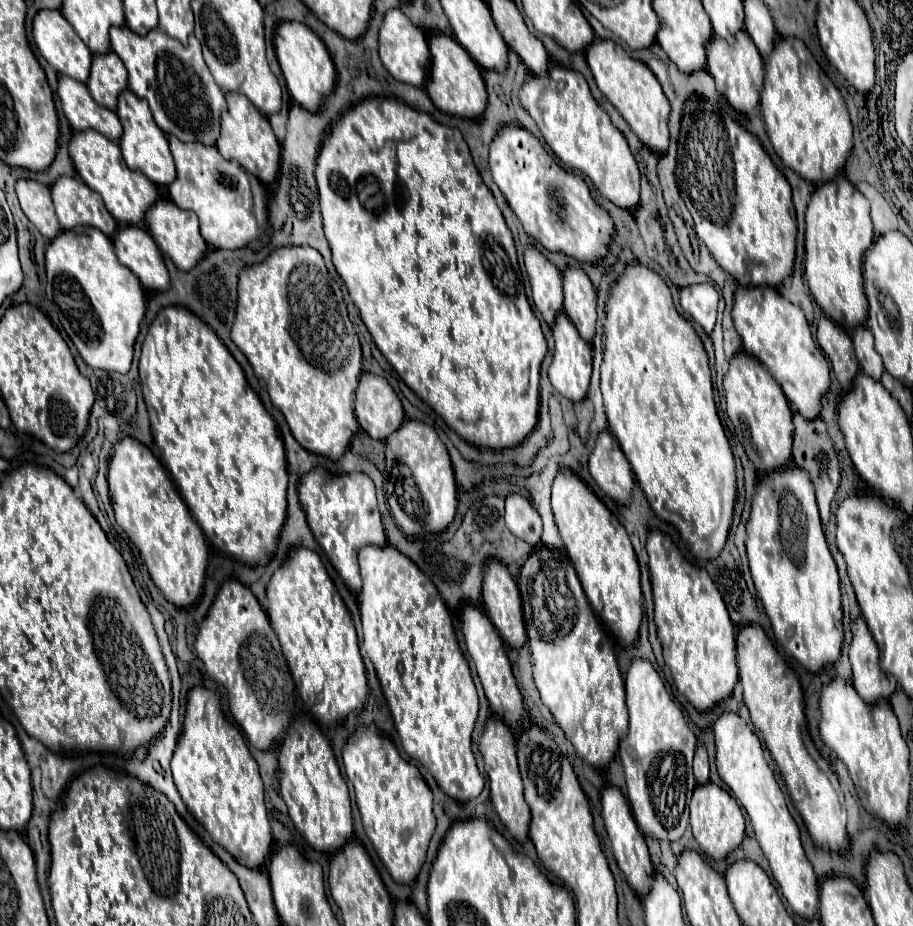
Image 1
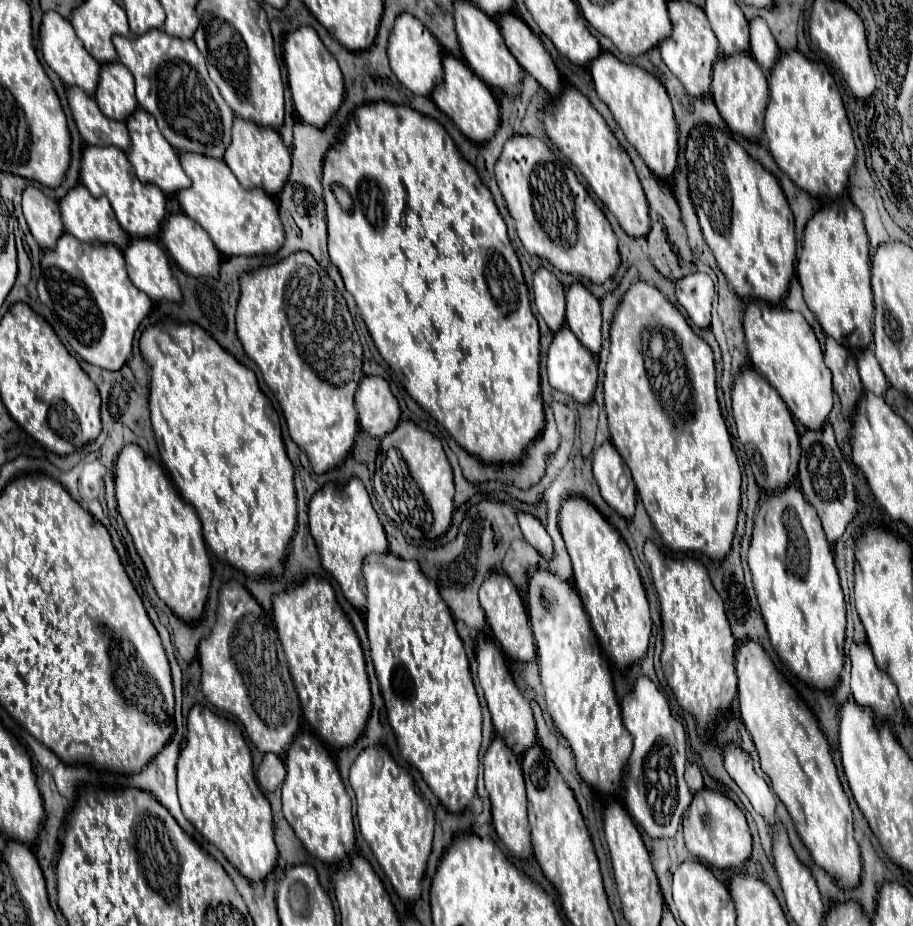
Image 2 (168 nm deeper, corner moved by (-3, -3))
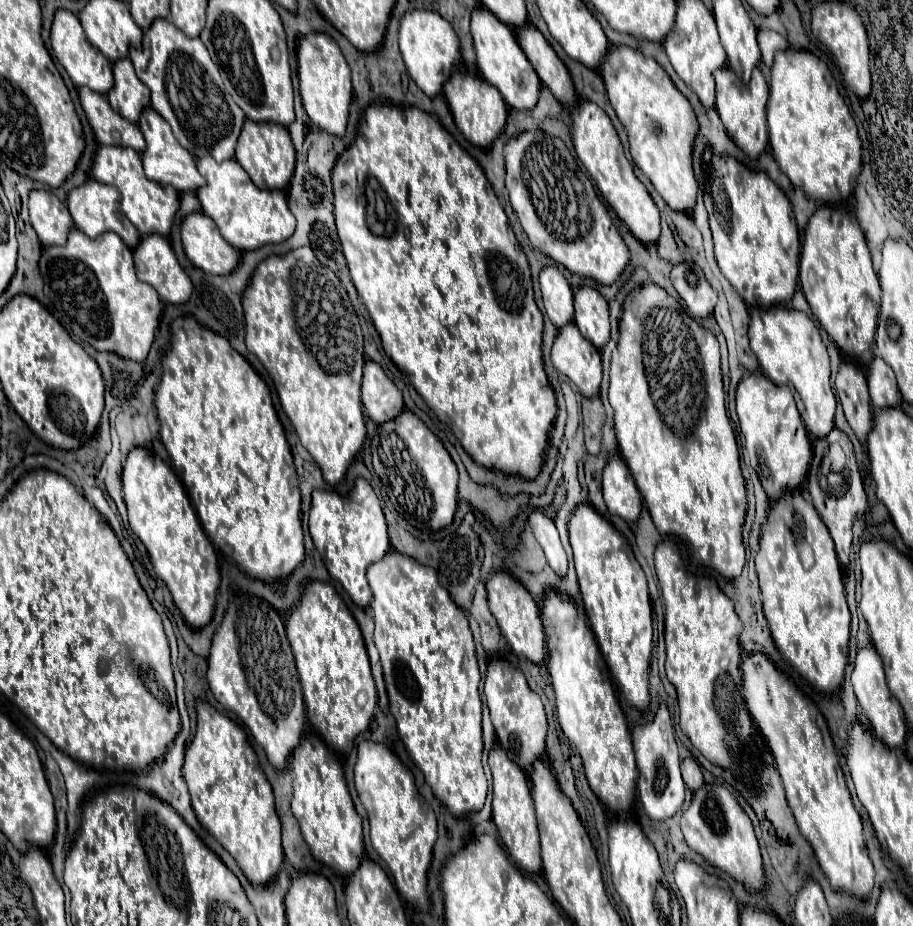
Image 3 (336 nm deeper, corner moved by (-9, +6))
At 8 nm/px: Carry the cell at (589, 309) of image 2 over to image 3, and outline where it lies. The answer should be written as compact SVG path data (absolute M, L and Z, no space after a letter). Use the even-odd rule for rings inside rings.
M579 287L575 293L575 325L581 335L601 349L609 341L609 307L593 287Z

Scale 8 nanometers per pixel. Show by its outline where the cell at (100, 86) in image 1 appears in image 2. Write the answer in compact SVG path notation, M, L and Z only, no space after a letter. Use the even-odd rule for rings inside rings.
M121 62L101 66L101 80L95 100L107 118L121 122L137 108L133 76Z

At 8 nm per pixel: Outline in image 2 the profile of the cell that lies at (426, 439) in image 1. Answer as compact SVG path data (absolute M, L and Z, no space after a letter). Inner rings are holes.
M401 422L401 424L397 424L397 428L389 436L393 440L393 446L399 448L403 460L409 466L409 472L411 472L413 480L417 482L417 486L421 488L423 496L429 502L429 508L433 512L433 524L431 524L429 536L435 538L435 536L445 534L447 528L449 528L449 524L451 524L451 516L453 516L453 492L455 490L453 490L453 472L451 472L449 460L447 460L447 456L443 452L441 442L433 434L421 430L413 422Z

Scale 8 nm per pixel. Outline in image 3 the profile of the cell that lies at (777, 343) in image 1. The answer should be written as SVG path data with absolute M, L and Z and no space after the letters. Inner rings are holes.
M793 307L753 309L749 325L751 349L759 359L761 371L775 383L787 385L793 391L797 409L803 417L807 431L813 437L825 437L835 427L835 395L831 387L831 361L821 331L803 311Z

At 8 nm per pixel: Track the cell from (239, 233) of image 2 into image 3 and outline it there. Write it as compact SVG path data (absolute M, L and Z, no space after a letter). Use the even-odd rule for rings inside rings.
M201 157L197 159L197 169L207 181L207 185L195 191L201 203L201 211L217 223L229 245L241 251L253 251L269 243L281 243L293 235L295 217L287 207L287 197L283 191L257 189L235 159L217 163L213 157Z

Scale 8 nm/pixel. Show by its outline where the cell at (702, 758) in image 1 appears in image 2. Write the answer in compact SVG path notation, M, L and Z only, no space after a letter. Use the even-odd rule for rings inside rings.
M687 764L685 780L687 780L687 786L691 792L699 792L703 788L703 776L701 776L701 770L697 764Z

